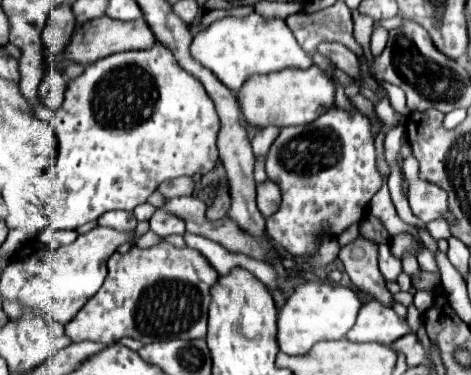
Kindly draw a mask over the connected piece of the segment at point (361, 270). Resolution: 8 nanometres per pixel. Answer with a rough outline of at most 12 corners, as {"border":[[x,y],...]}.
{"border":[[360,236],[340,250],[358,292],[396,302],[380,276],[376,242]]}

